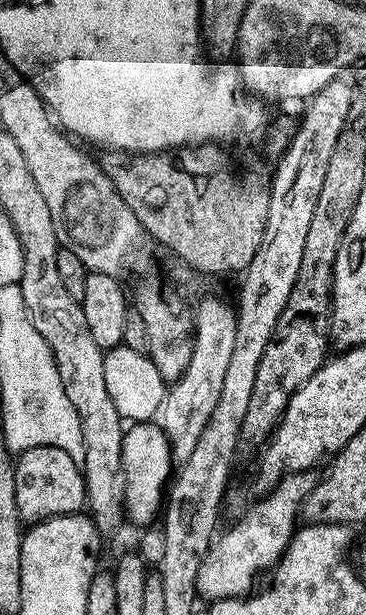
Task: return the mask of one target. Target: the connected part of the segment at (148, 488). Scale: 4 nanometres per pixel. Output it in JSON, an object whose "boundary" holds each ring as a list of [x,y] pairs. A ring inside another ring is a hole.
{"boundary":[[[133,422],[131,426],[124,432],[124,506],[129,520],[148,523],[156,514],[161,514],[166,503],[166,488],[174,475],[172,446],[163,426],[155,422]]]}

